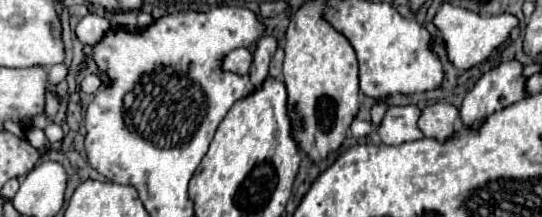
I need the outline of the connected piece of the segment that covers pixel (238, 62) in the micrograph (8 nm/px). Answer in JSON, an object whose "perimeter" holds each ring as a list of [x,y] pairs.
{"perimeter":[[[237,48],[223,58],[223,70],[235,72],[235,74],[247,74],[251,68],[251,58],[253,54],[247,48]]]}

